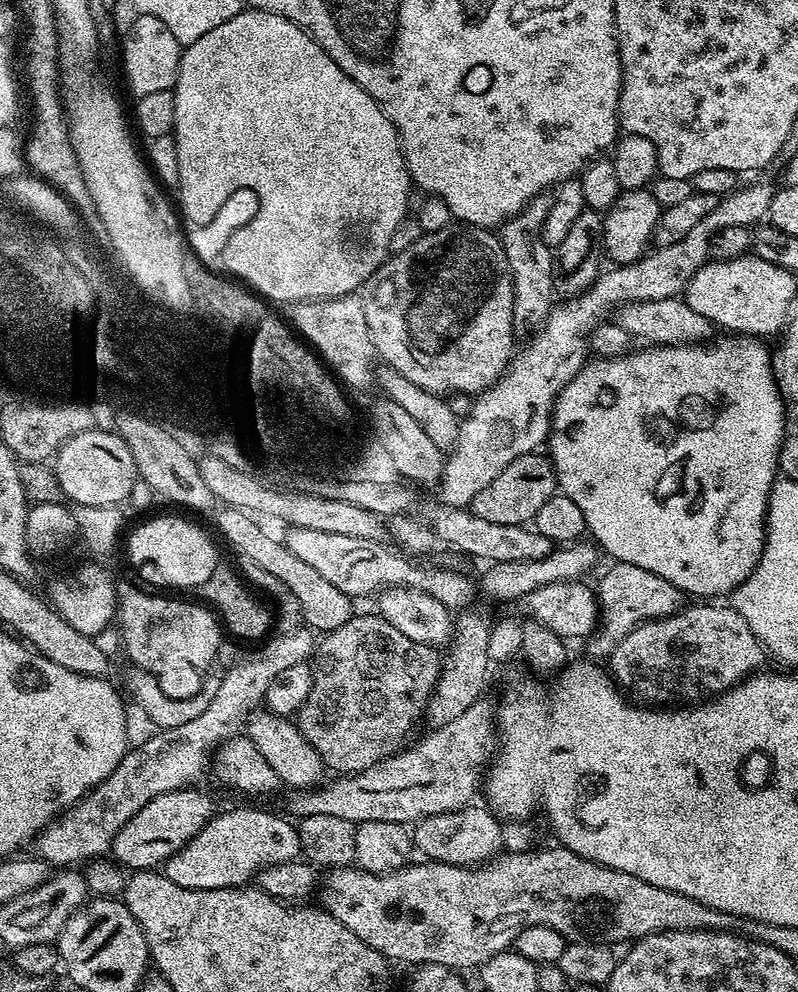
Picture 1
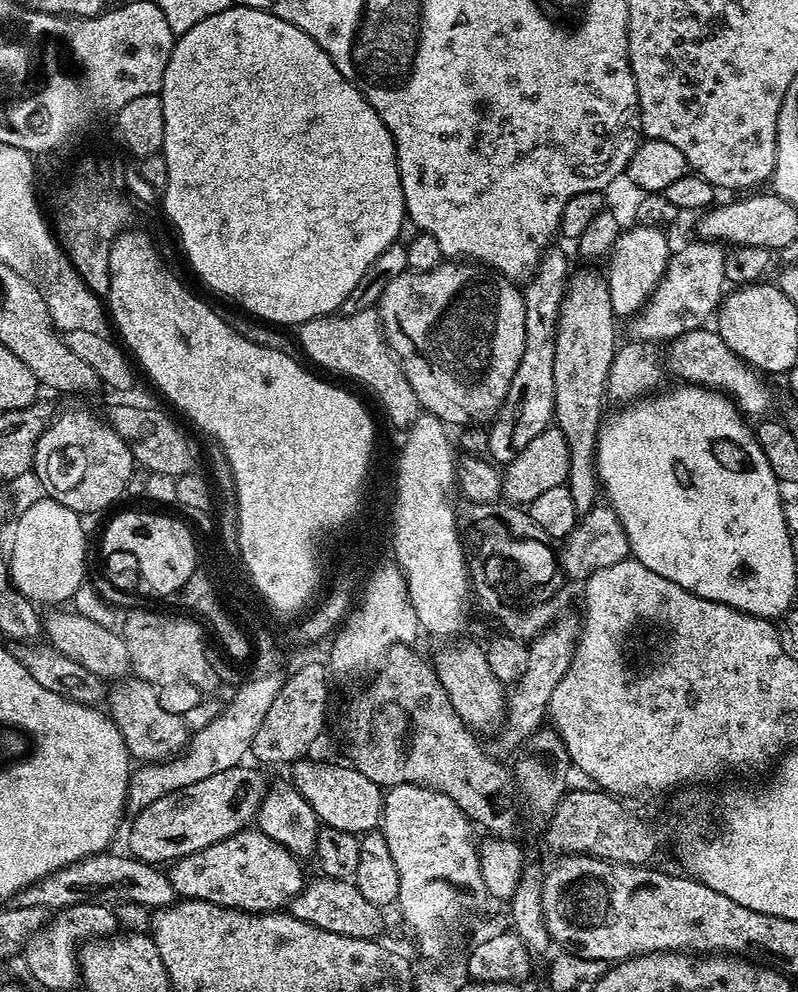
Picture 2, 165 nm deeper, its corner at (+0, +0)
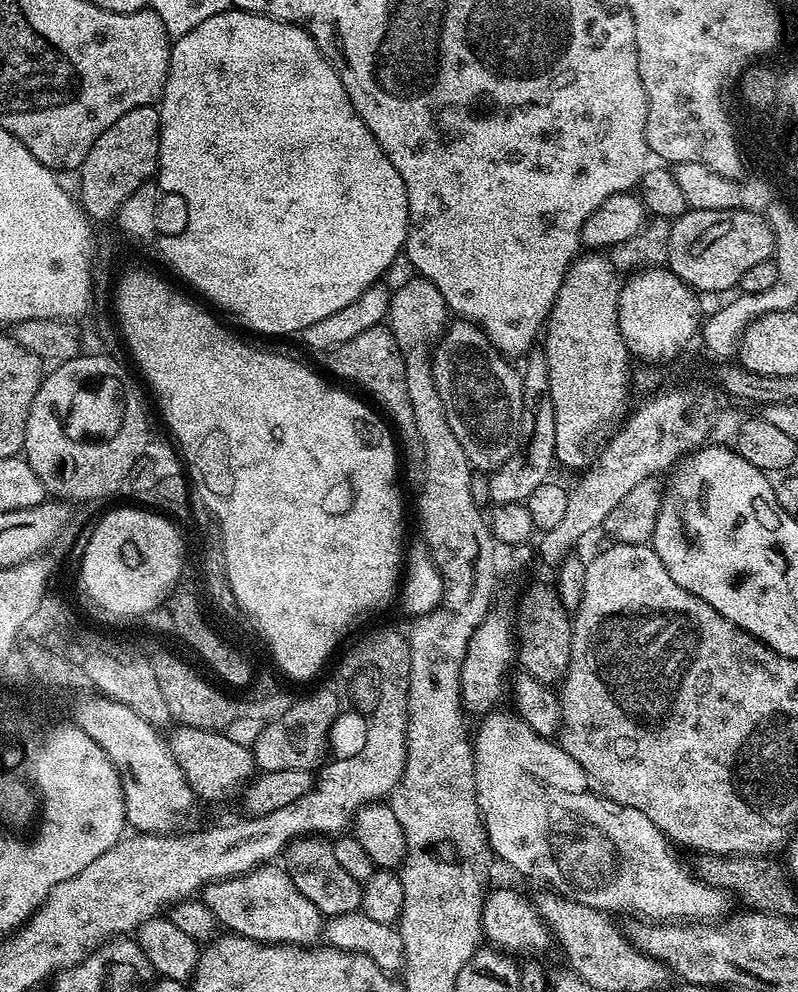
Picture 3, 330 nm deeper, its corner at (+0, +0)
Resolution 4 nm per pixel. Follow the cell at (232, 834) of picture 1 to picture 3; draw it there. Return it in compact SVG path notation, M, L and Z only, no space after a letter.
M257 866L243 876L233 876L226 880L215 881L203 889L202 902L216 917L221 925L224 924L229 933L237 936L248 936L265 944L290 944L293 946L308 946L313 943L315 936L322 932L322 914L301 892L296 891L285 873L267 872L264 866Z

